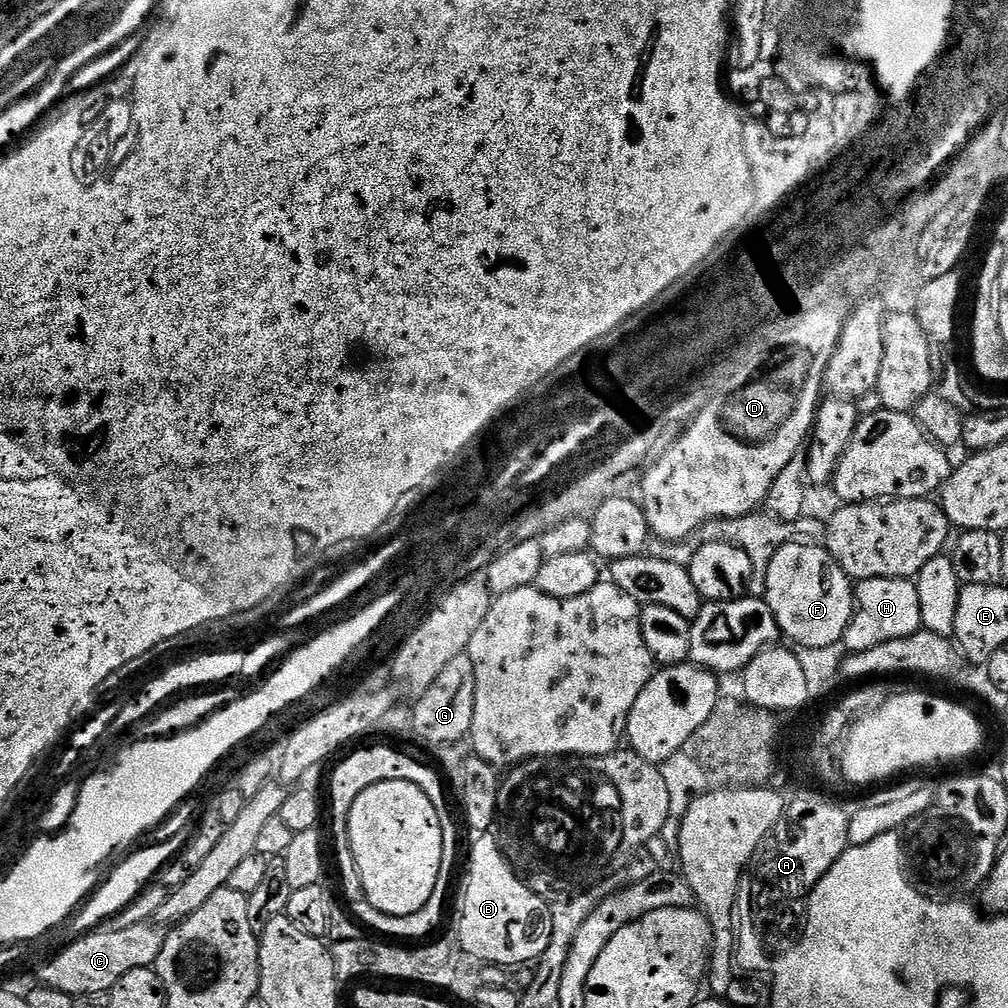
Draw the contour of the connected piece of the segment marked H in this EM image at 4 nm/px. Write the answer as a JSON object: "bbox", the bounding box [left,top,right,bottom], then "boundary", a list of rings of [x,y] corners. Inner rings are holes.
{"bbox":[843,578,922,653],"boundary":[[[870,578],[861,580],[854,588],[854,611],[852,621],[844,632],[843,647],[848,647],[849,653],[862,650],[874,650],[874,646],[882,646],[882,642],[890,642],[894,638],[906,638],[921,631],[922,610],[918,606],[918,590],[911,579],[899,580],[898,578]]]}

